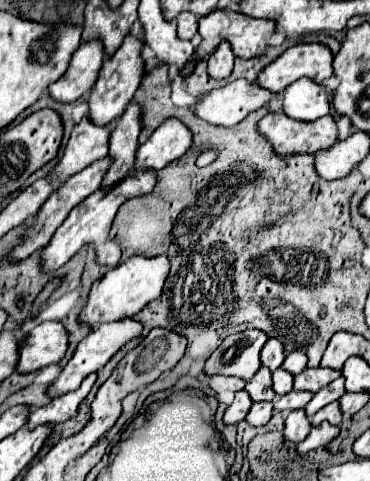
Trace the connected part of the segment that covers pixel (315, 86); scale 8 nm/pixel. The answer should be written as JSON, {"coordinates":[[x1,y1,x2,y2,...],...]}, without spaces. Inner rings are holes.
{"coordinates":[[301,77,283,91,283,111,299,121,315,121,331,111,331,93,325,85]]}

